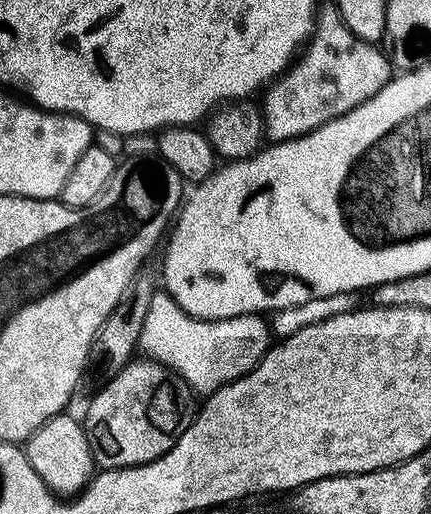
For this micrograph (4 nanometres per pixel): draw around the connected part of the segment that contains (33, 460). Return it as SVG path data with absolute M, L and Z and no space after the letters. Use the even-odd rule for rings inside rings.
M70 413L49 419L39 431L33 431L29 439L25 440L24 450L32 469L40 473L51 491L63 497L77 495L90 482L96 471L96 464L86 440L85 426L79 420L77 423Z

